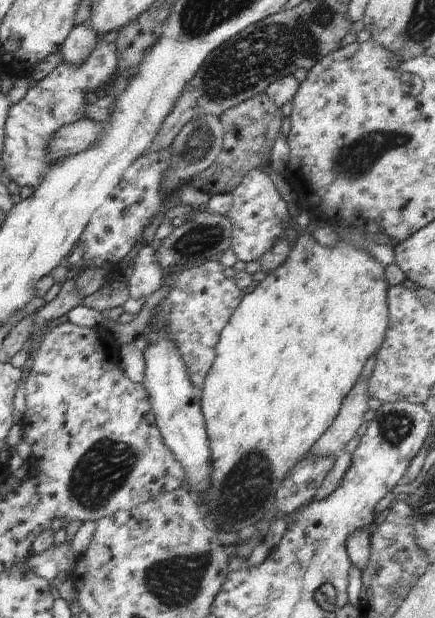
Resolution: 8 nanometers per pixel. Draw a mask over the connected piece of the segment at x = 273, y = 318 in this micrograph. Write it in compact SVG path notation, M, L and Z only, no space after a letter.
M305 234L298 236L292 253L276 271L272 271L262 281L253 284L254 287L242 296L240 305L234 310L230 321L221 331L214 363L206 374L201 388L201 410L208 434L208 447L210 447L212 462L210 489L208 489L208 497L203 507L205 508L205 522L212 531L217 532L218 529L222 529L222 531L238 531L239 533L246 526L262 521L274 509L276 490L280 487L280 483L286 479L292 467L305 458L312 449L312 445L328 431L328 427L336 419L344 398L360 379L362 367L366 365L368 358L380 349L386 329L388 329L387 295L391 282L386 278L384 272L385 266L371 253L364 253L356 249L346 240L341 239L340 243L334 247L324 247L316 243L310 234Z

